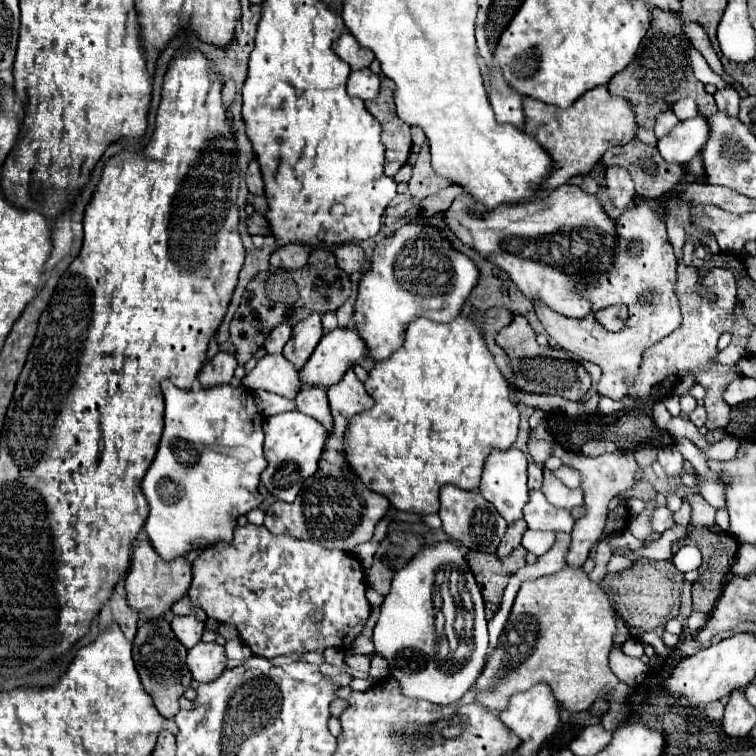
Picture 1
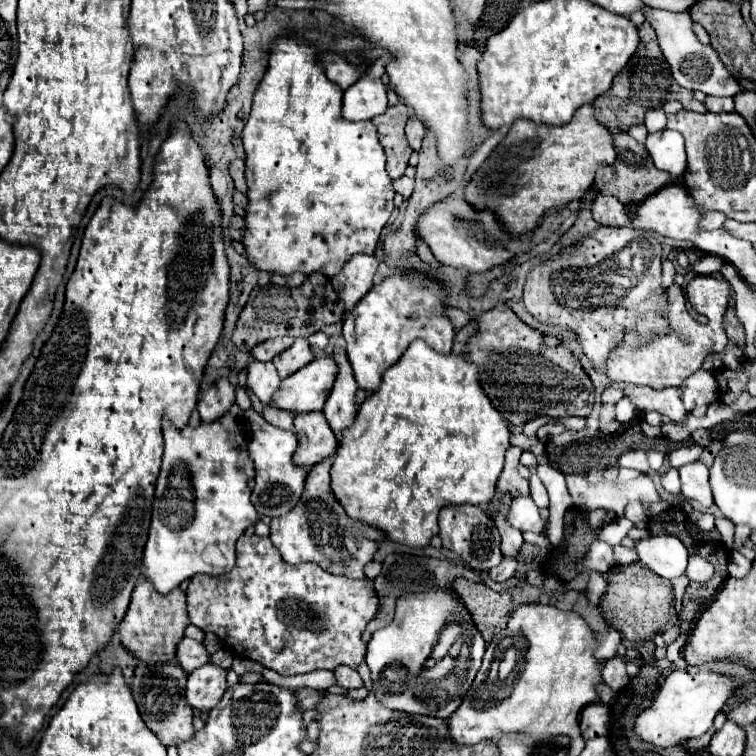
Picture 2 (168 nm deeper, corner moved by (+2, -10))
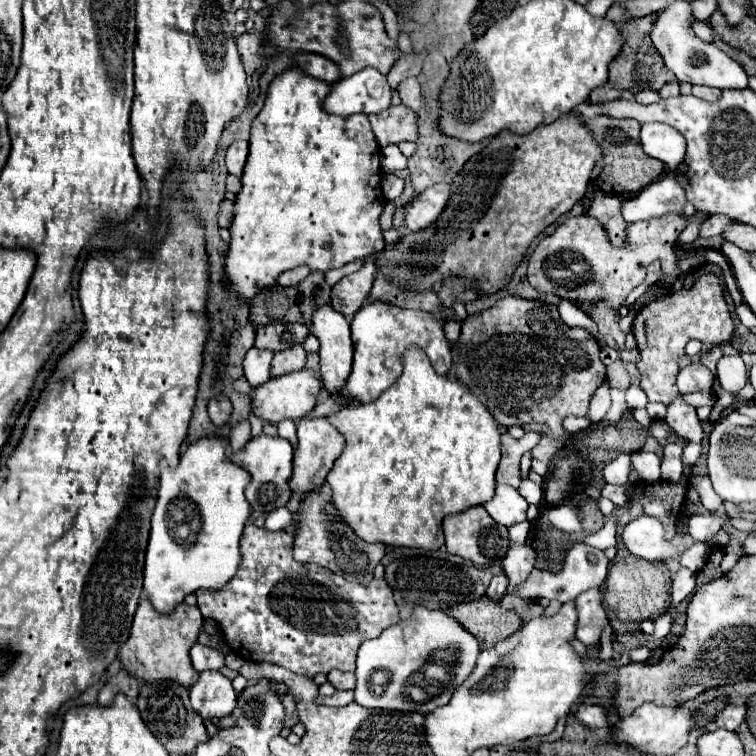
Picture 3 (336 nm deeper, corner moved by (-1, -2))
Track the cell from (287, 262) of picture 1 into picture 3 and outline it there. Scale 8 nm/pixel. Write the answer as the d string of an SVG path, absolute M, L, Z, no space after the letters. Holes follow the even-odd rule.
M299 266L299 268L293 268L293 270L287 270L283 272L279 278L277 278L277 284L281 286L295 286L299 284L303 278L307 278L311 274L311 270L307 266Z

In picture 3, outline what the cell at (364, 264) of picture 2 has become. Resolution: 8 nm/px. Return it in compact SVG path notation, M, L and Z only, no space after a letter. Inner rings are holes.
M367 258L357 272L345 276L341 282L333 286L331 306L343 316L351 318L365 304L375 280L375 272L377 272L377 266L373 264L371 258Z

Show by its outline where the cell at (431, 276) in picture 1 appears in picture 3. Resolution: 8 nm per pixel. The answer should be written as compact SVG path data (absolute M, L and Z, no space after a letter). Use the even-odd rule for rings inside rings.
M373 300L361 306L361 310L351 320L351 336L353 336L353 372L343 388L343 392L335 398L353 398L355 402L373 402L379 398L381 392L385 392L393 382L399 378L403 366L401 356L403 350L411 344L421 346L433 368L439 374L447 374L451 368L451 344L445 338L443 330L445 322L437 320L433 314L419 312L419 310L405 310L389 302Z

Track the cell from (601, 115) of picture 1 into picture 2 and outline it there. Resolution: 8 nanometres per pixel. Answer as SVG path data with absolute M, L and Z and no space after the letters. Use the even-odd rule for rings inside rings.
M582 106L564 126L532 124L516 120L506 138L492 150L486 162L474 172L464 188L466 202L476 210L490 210L512 236L534 230L540 218L552 208L580 200L592 186L600 166L610 166L616 158L612 148L612 132L596 124L592 106Z

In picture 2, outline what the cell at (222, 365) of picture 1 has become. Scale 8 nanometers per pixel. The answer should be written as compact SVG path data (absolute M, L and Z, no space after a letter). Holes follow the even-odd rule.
M220 380L214 386L210 386L210 390L204 392L202 400L198 402L198 412L200 418L204 422L214 422L218 418L222 418L228 408L234 404L236 394L234 394L234 386L228 380Z

